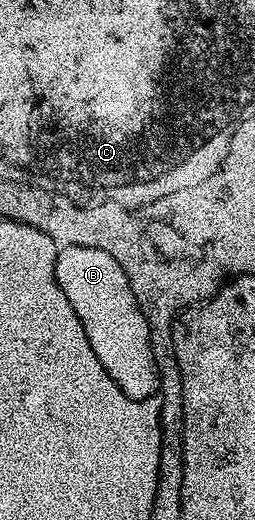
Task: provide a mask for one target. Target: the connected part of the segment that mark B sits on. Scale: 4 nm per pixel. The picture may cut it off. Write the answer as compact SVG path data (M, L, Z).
M66 246L58 252L54 272L57 284L84 327L93 353L124 397L134 402L151 400L161 388L161 379L152 353L150 326L119 262L95 247Z

